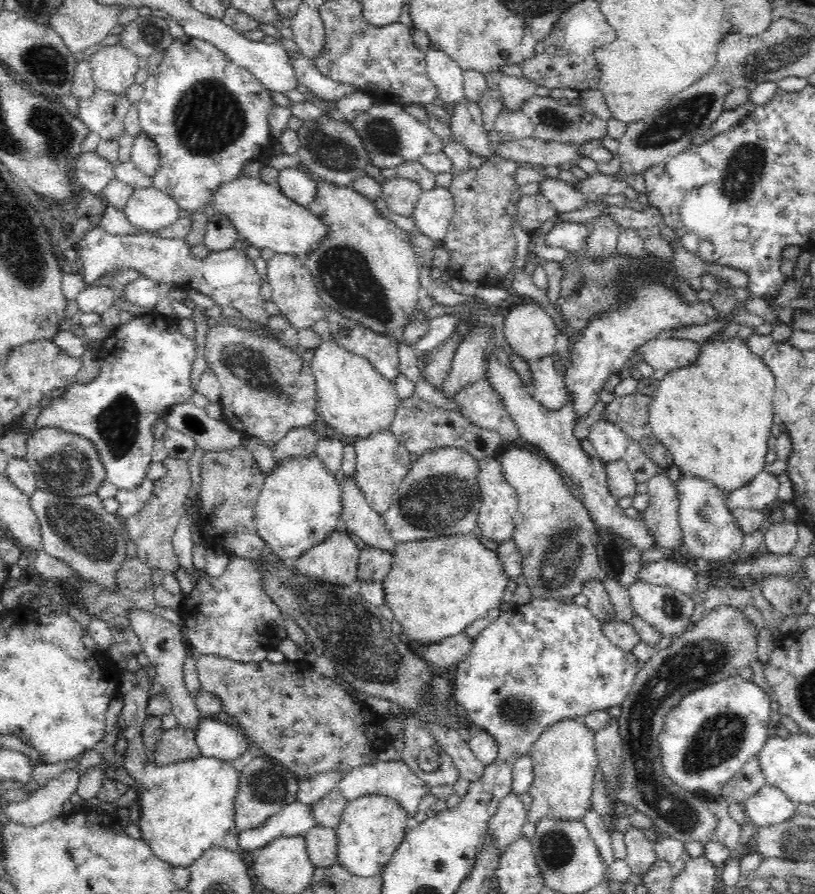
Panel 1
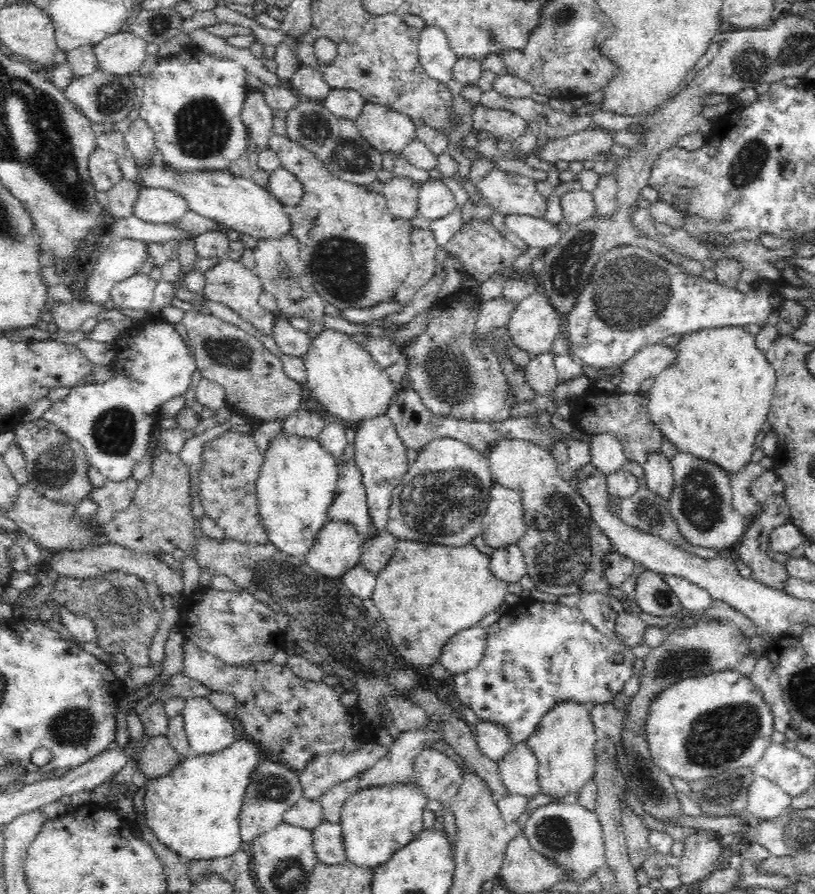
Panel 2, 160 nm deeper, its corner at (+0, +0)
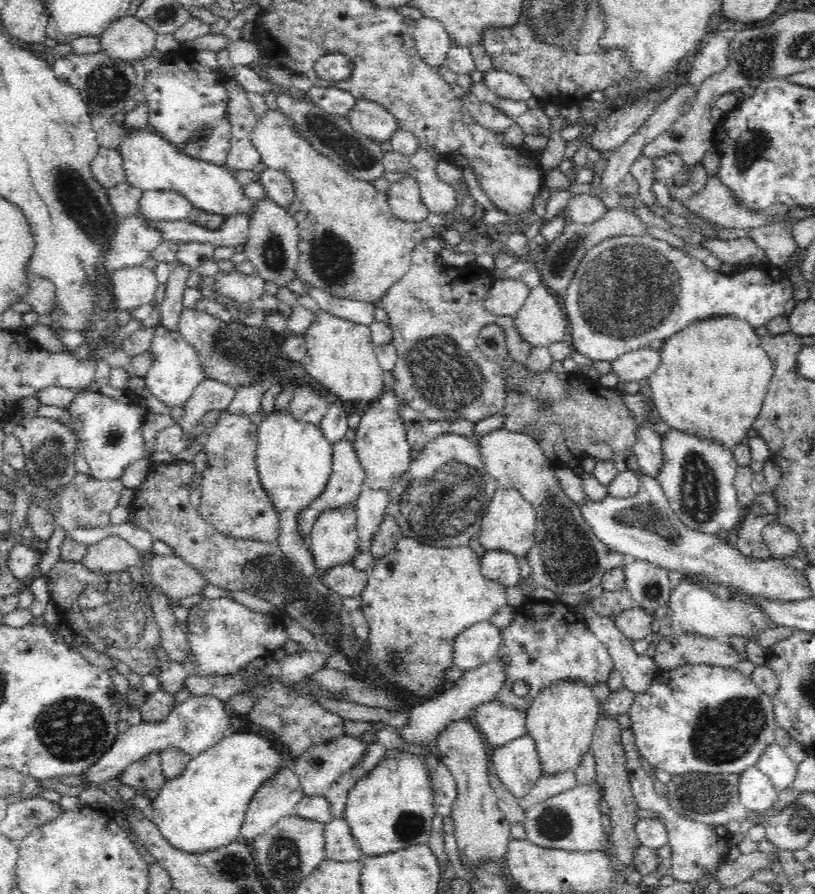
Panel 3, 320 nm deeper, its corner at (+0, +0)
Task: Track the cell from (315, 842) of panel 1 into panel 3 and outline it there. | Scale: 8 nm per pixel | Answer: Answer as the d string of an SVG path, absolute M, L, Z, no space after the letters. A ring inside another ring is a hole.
M332 819L323 828L325 858L335 862L350 862L362 859L364 854L355 846L346 819Z

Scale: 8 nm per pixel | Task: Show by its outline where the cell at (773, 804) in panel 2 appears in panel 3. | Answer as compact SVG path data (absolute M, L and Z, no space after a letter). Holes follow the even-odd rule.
M757 767L741 774L738 790L741 803L750 812L771 811L778 802L777 789Z

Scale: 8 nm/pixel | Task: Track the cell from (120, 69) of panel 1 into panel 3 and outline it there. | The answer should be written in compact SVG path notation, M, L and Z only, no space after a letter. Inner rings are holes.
M135 15L114 20L99 36L101 52L114 60L132 64L144 60L154 50L157 34L142 24Z

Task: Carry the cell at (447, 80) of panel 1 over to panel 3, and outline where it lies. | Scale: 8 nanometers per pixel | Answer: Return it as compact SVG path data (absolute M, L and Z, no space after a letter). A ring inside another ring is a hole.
M423 16L415 21L412 36L418 54L430 68L437 69L445 65L453 42L440 21Z

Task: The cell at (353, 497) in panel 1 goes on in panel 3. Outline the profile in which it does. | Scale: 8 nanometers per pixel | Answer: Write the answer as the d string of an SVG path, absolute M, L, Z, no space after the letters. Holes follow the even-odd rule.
M348 439L338 440L332 450L332 476L326 490L318 500L314 500L300 516L300 531L309 536L322 512L338 510L346 506L356 507L362 492L365 470L357 457L353 443Z

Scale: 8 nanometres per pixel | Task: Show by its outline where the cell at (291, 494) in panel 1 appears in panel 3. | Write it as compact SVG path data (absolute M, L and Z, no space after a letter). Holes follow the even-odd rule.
M273 410L258 425L257 473L271 506L277 512L277 542L281 552L302 575L315 574L315 564L309 537L300 531L302 512L318 500L328 486L332 476L333 445L324 437L320 426L298 422L284 412Z

